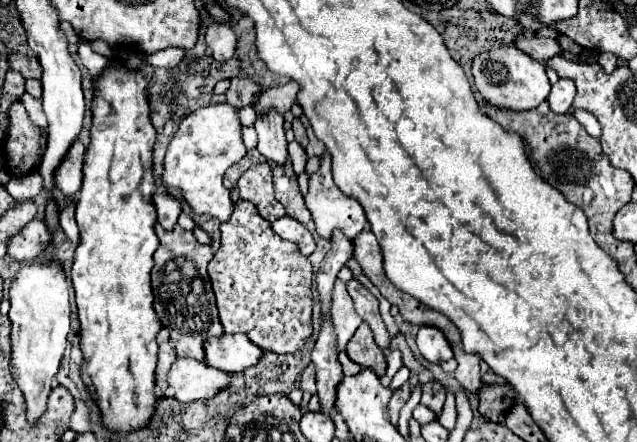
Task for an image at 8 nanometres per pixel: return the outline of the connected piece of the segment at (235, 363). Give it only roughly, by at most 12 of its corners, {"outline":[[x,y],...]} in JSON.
{"outline":[[244,334],[208,338],[208,366],[242,372],[264,350]]}

